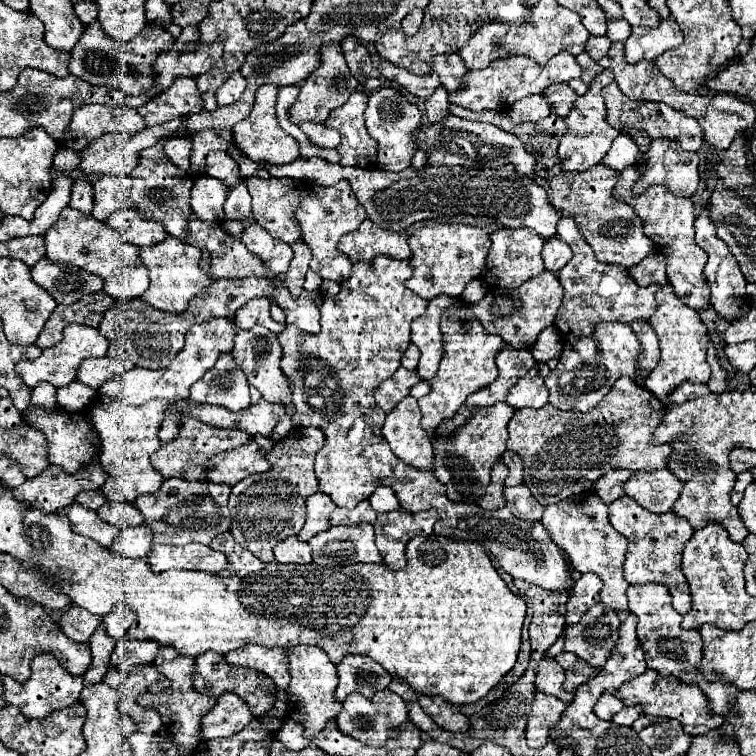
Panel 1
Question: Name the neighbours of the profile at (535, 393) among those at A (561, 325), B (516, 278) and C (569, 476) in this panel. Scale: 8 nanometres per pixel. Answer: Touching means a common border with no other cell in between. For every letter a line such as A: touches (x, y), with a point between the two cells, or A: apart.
A: apart
B: apart
C: touches (532, 407)

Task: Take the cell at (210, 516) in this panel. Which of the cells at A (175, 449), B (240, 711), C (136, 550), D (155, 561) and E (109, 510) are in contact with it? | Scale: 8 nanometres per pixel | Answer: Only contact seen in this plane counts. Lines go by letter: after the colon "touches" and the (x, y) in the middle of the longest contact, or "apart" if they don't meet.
A: touches (186, 479)
B: apart
C: touches (150, 530)
D: touches (183, 544)
E: touches (140, 512)

